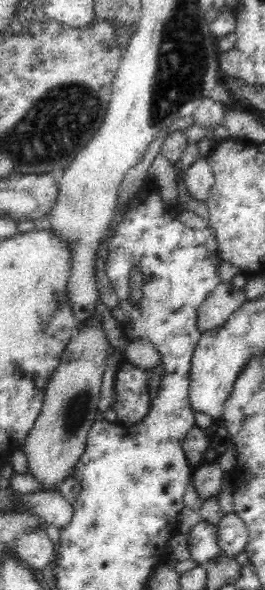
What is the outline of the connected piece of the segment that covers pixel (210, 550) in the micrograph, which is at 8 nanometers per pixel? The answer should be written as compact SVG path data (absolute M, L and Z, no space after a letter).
M201 518L189 534L188 551L190 558L199 565L205 565L209 560L221 555L217 525Z

